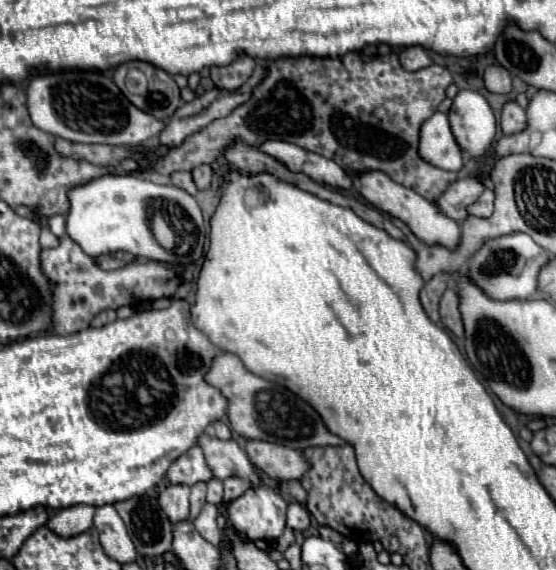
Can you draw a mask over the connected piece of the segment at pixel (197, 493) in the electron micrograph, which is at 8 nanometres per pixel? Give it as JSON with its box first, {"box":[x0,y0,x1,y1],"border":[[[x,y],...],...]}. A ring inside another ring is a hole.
{"box":[189,482,207,518],"border":[[[203,482],[191,486],[191,498],[189,498],[189,502],[191,502],[191,518],[195,518],[201,512],[203,504],[205,504],[205,488],[207,486]]]}

